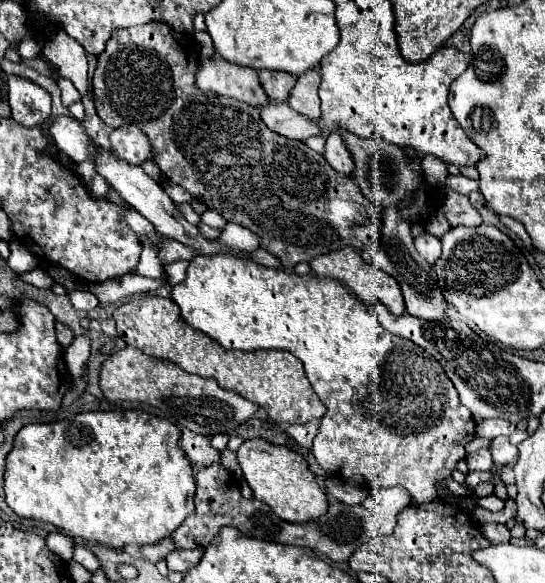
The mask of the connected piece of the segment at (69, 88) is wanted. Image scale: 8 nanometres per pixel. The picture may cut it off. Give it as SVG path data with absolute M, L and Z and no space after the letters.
M58 80L58 86L62 90L62 104L64 106L70 106L70 104L74 104L82 98L80 92L74 88L74 84L70 80Z

